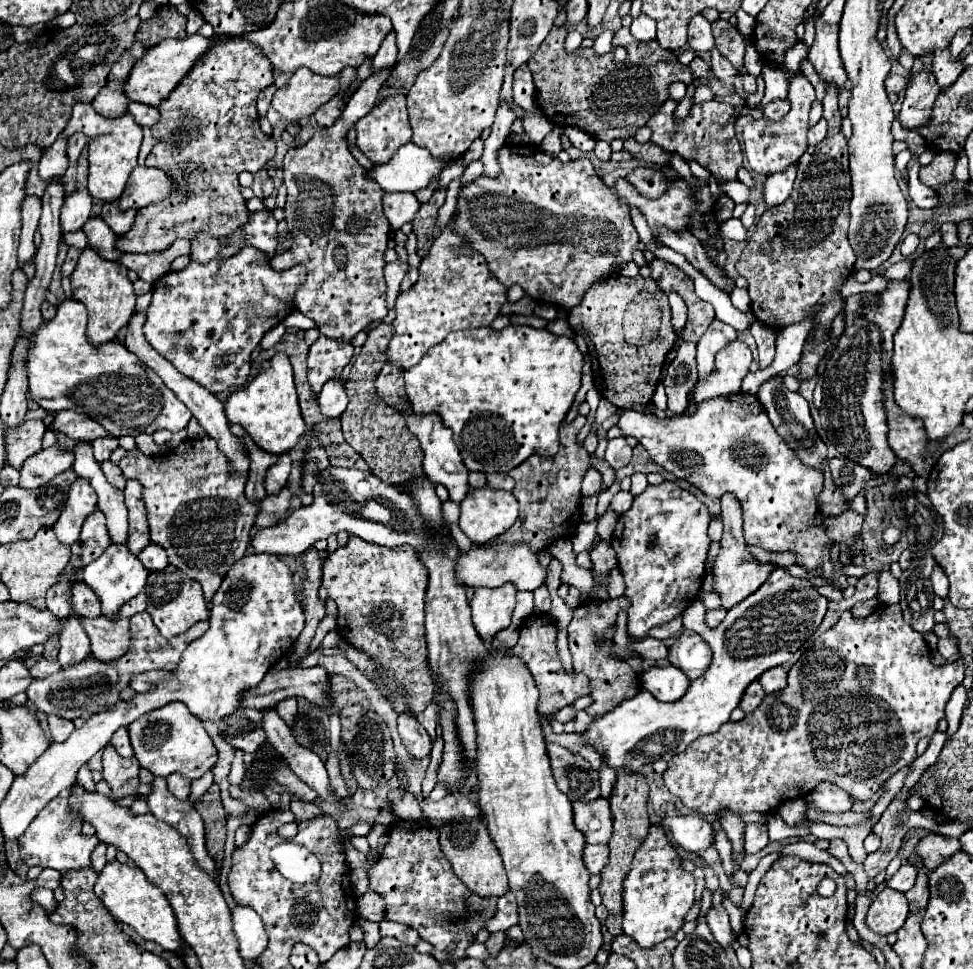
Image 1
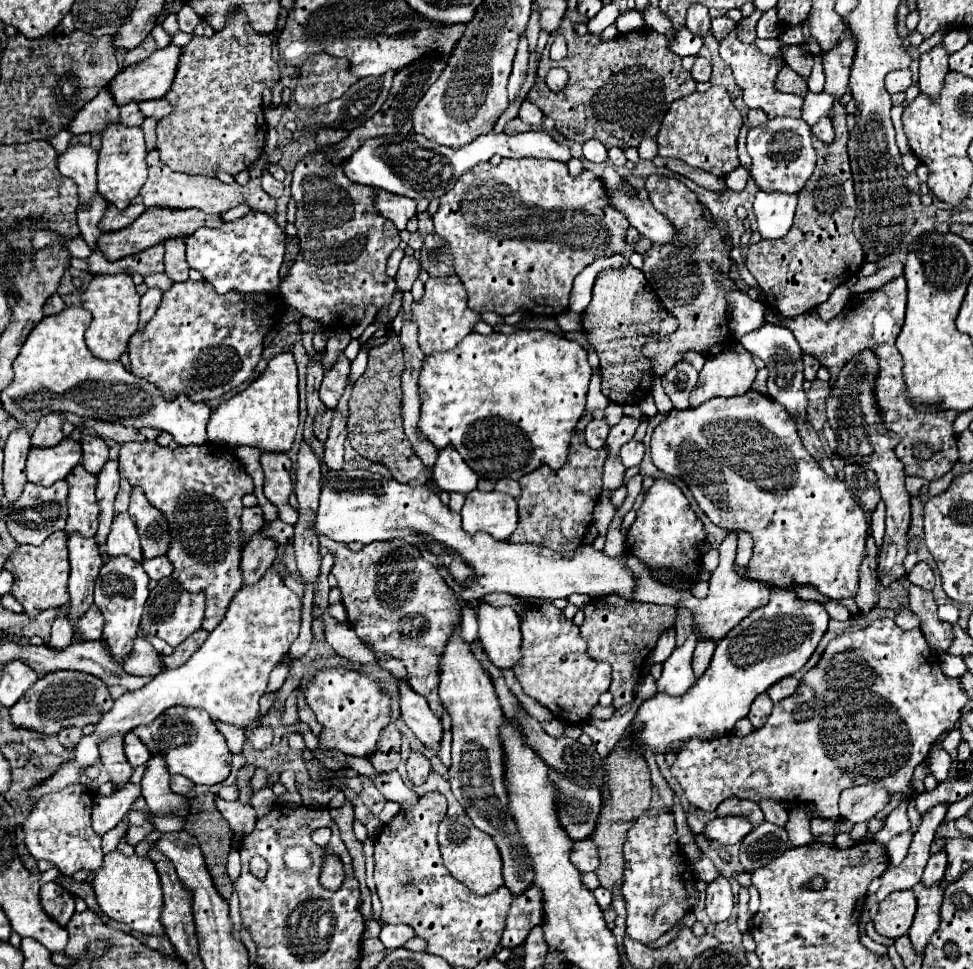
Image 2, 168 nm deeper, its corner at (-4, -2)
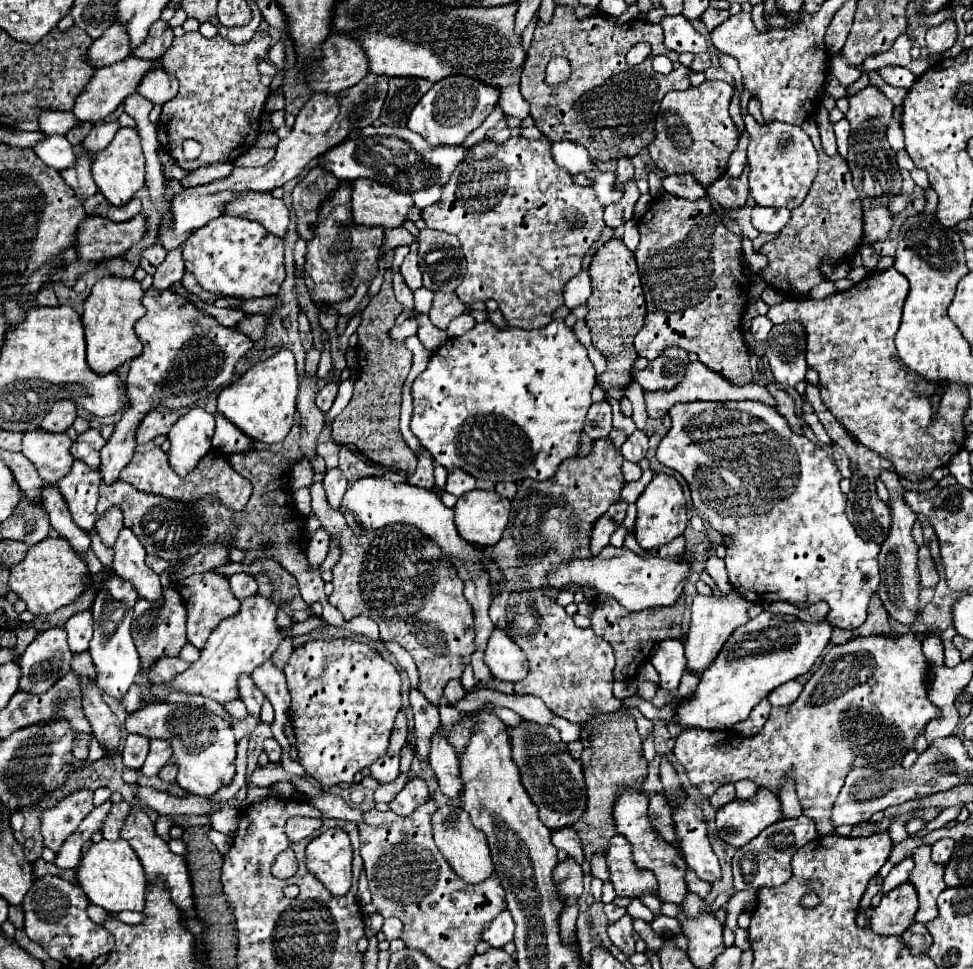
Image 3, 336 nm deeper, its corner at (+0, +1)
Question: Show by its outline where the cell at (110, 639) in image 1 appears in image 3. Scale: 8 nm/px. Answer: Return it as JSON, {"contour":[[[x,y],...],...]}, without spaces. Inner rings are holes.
{"contour":[[[168,657],[168,659],[160,659],[150,671],[148,677],[152,677],[152,681],[156,681],[156,685],[170,685],[176,675],[184,673],[190,667],[188,661],[180,659],[180,657]]]}

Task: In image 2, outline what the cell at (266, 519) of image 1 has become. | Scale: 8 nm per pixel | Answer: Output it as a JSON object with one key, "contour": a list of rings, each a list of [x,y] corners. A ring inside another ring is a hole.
{"contour":[[[262,530],[254,532],[250,542],[244,546],[244,556],[242,556],[242,576],[244,576],[244,584],[254,582],[262,576],[262,572],[266,572],[266,568],[272,566],[274,558],[276,558],[276,540],[264,536]]]}

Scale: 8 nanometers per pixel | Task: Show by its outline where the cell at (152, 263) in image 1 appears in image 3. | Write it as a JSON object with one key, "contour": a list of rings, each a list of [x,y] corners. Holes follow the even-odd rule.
{"contour":[[[152,245],[152,247],[148,247],[144,253],[142,253],[142,257],[144,259],[148,259],[154,267],[158,267],[162,261],[164,261],[164,257],[166,257],[166,251],[162,249],[162,245]]]}

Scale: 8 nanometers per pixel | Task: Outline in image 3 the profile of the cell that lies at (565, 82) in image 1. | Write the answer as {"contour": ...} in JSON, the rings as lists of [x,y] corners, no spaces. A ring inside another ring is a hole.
{"contour":[[[556,5],[550,23],[538,21],[520,81],[522,97],[530,103],[534,125],[550,141],[574,141],[588,149],[592,161],[634,157],[654,141],[654,119],[662,97],[668,91],[690,87],[690,69],[678,61],[678,53],[664,47],[660,25],[644,23],[644,19],[618,23],[610,15],[578,19],[572,11],[570,5]],[[638,41],[648,41],[652,53],[642,65],[628,65],[626,53]],[[558,55],[570,61],[572,75],[566,83],[552,87],[544,83],[544,65]],[[654,55],[672,59],[674,69],[670,75],[660,75],[652,69]]]}

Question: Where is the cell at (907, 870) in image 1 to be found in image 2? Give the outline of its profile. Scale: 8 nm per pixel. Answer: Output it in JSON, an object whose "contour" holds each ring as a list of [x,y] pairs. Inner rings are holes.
{"contour":[[[944,802],[944,804],[932,806],[926,814],[922,814],[920,828],[912,838],[912,844],[910,844],[910,850],[908,850],[906,858],[902,860],[902,864],[890,866],[880,876],[882,884],[880,884],[878,892],[866,900],[868,906],[874,904],[874,902],[884,900],[890,892],[910,890],[912,886],[916,886],[920,882],[924,866],[926,866],[928,858],[930,858],[930,844],[934,840],[934,832],[938,828],[938,824],[942,822],[942,818],[946,816],[946,810],[948,810],[948,804]]]}

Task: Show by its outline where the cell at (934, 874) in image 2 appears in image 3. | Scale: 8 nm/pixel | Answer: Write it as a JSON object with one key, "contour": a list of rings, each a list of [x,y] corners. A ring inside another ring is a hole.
{"contour":[[[940,839],[934,843],[932,847],[932,861],[936,863],[948,863],[950,855],[952,855],[952,849],[954,849],[954,839]]]}

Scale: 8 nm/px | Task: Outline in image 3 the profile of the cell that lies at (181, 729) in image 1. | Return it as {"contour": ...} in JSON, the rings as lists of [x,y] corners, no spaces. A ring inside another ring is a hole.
{"contour":[[[148,703],[144,707],[140,707],[136,713],[130,713],[126,717],[124,723],[128,733],[138,733],[144,737],[158,737],[158,739],[168,739],[172,749],[174,749],[174,757],[178,763],[178,777],[176,777],[176,785],[180,789],[184,789],[190,795],[202,795],[202,797],[212,797],[218,789],[226,787],[232,783],[234,773],[236,773],[236,739],[234,739],[234,731],[232,725],[228,721],[224,721],[222,717],[218,717],[216,713],[212,713],[210,709],[198,707],[198,705],[186,705],[186,703]]]}

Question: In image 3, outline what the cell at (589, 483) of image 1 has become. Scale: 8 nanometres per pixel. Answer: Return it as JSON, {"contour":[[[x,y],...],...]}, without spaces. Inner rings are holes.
{"contour":[[[646,469],[644,475],[642,475],[638,481],[628,483],[628,485],[622,489],[622,501],[626,501],[626,503],[636,503],[636,499],[640,497],[640,493],[644,491],[644,487],[650,483],[652,477],[654,477],[654,471],[652,471],[652,469]]]}

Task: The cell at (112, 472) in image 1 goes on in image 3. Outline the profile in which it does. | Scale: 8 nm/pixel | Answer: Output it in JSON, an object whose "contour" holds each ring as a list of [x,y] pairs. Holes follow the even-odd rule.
{"contour":[[[110,509],[108,513],[104,513],[102,519],[96,521],[96,533],[100,535],[100,539],[106,547],[114,547],[118,533],[122,529],[124,529],[124,523],[122,523],[120,509]]]}

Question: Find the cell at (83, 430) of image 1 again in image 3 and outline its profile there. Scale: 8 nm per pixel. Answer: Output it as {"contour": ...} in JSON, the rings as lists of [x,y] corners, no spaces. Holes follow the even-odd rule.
{"contour":[[[152,411],[144,417],[140,423],[140,429],[136,431],[136,441],[138,443],[148,443],[158,435],[168,435],[170,427],[180,419],[178,413],[172,411]]]}

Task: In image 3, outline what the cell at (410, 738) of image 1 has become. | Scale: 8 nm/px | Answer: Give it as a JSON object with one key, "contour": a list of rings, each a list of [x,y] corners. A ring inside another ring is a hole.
{"contour":[[[414,777],[414,779],[408,781],[408,785],[396,795],[396,801],[390,803],[390,809],[392,809],[396,815],[408,817],[418,805],[426,803],[428,799],[430,799],[430,793],[428,793],[426,783],[424,783],[420,777]]]}

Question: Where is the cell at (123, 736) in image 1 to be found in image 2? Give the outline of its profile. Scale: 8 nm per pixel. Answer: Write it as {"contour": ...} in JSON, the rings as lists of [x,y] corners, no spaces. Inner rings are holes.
{"contour":[[[128,732],[124,736],[124,750],[126,750],[126,756],[128,756],[128,762],[132,766],[140,766],[140,764],[146,764],[150,760],[150,752],[148,748],[144,748],[144,744],[140,742],[138,736],[134,736],[132,732]]]}

